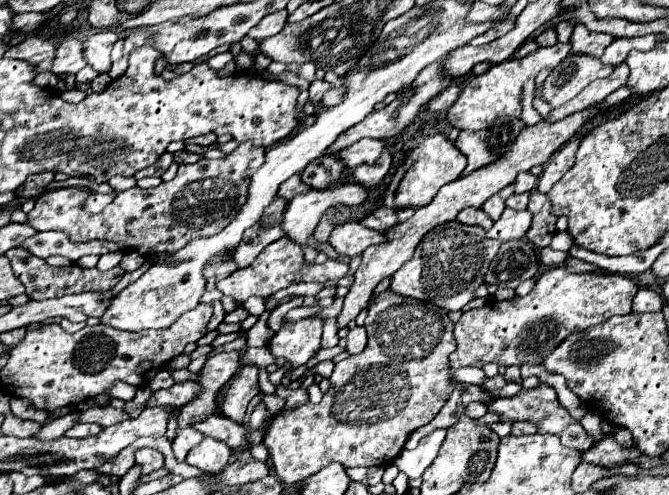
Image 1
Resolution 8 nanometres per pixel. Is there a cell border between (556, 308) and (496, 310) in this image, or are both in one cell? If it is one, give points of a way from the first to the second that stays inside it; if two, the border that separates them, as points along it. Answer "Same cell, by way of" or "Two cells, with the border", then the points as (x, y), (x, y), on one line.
Same cell, by way of (541, 311)

